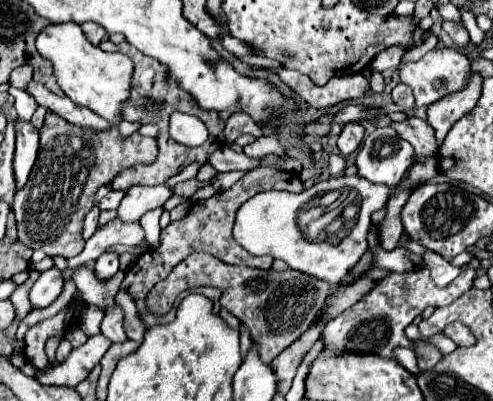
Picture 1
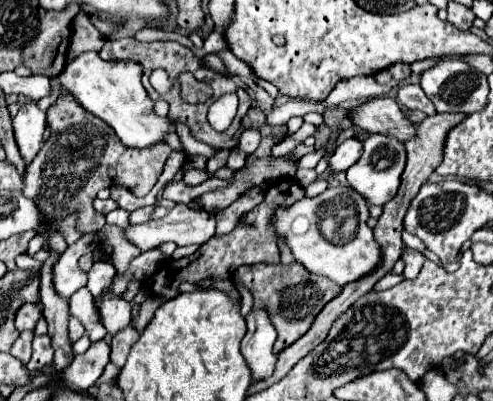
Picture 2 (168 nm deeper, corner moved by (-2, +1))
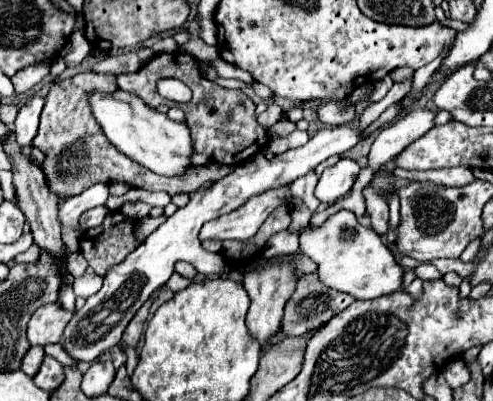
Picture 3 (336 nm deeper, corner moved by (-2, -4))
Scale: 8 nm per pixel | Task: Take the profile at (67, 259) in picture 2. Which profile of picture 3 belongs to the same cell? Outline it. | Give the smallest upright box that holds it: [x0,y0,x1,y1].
[72,274,102,298]

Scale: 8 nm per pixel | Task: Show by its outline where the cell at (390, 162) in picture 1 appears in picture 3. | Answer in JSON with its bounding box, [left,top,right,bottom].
[362,172,398,234]

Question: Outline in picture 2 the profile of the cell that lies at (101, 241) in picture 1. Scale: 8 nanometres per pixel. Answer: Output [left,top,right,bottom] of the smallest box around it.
[106,203,216,251]

